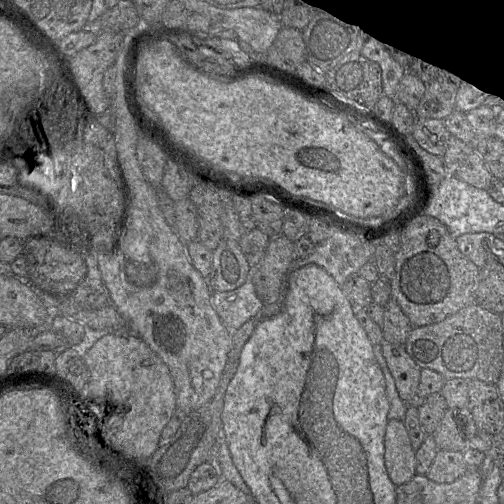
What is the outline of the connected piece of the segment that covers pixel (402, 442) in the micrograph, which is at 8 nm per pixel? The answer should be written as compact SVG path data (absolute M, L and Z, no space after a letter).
M389 420L385 433L385 466L392 483L398 487L416 475L416 451L402 420Z

